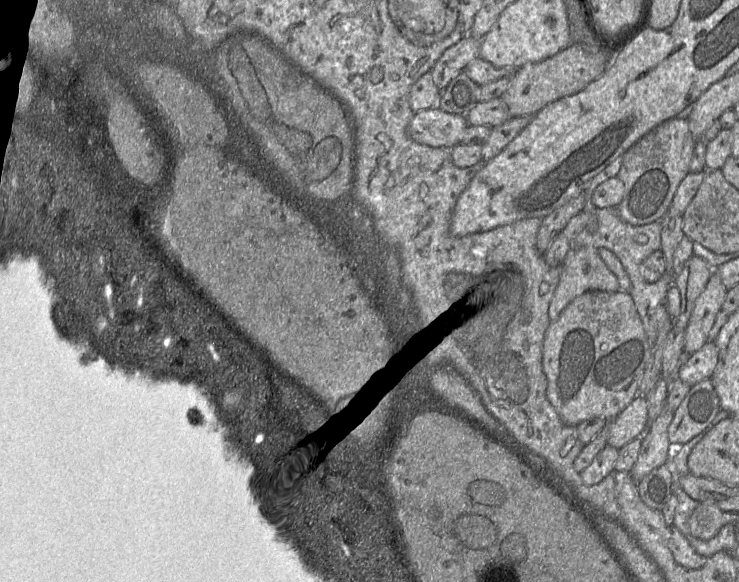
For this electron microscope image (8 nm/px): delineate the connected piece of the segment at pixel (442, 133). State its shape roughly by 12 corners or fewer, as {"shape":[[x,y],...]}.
{"shape":[[439,108],[414,114],[406,133],[419,144],[451,150],[466,116]]}

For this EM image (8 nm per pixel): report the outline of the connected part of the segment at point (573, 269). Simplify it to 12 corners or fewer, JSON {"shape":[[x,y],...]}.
{"shape":[[571,244],[550,301],[550,323],[587,291],[619,283],[594,247]]}

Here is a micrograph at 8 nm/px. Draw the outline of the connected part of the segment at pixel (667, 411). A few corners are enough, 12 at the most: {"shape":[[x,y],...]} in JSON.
{"shape":[[664,405],[641,437],[629,472],[636,483],[670,463],[673,411]]}

